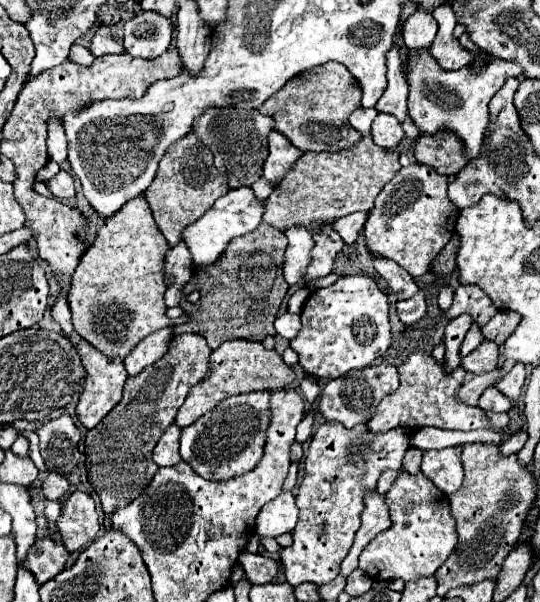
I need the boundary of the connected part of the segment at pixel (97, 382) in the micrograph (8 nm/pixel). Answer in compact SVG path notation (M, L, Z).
M75 341L75 349L83 361L83 367L87 371L83 387L81 387L81 397L77 403L77 417L83 423L85 429L93 429L119 401L123 393L123 383L127 379L127 371L121 359L109 359L107 355L99 353L95 347L91 347L87 341Z

